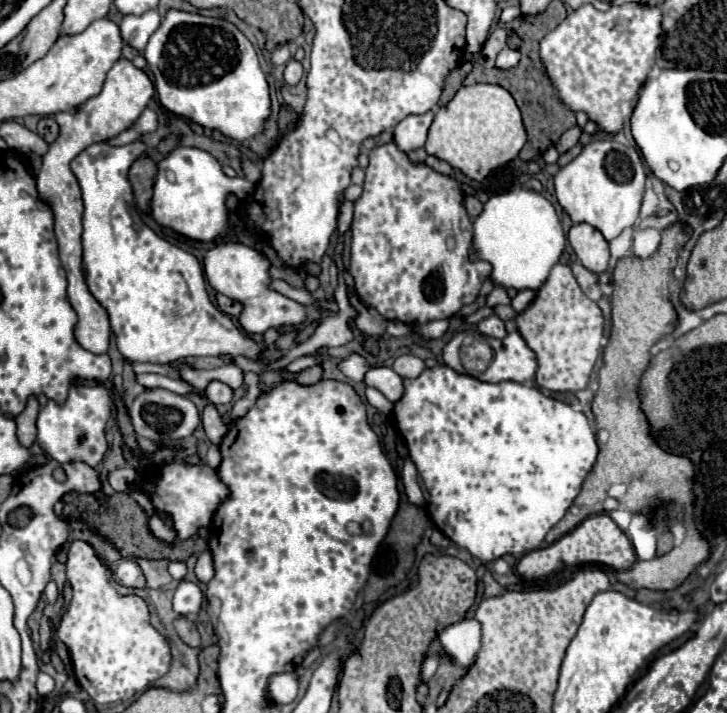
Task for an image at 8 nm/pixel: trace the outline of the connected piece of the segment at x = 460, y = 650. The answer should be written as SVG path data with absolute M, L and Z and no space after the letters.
M471 618L471 620L461 620L449 628L445 628L439 634L439 640L447 652L447 656L463 666L469 668L479 652L479 642L481 642L481 622Z

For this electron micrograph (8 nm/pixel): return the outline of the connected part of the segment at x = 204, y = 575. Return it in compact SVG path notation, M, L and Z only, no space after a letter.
M205 550L197 556L197 564L195 564L195 574L201 582L209 582L213 578L213 560L211 560L211 552Z

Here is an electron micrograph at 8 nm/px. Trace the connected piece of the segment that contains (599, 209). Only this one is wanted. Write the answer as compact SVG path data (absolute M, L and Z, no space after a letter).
M593 140L575 160L555 174L555 192L559 204L575 224L587 222L597 228L605 240L613 240L639 218L645 196L643 162L631 146L615 140Z

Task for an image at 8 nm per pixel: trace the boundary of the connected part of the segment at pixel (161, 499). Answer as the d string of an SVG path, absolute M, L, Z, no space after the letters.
M177 458L165 464L161 468L161 476L153 484L147 484L143 490L151 496L151 502L157 508L157 512L173 518L173 524L181 540L191 538L199 526L209 526L215 508L223 498L227 498L227 486L223 486L223 482L215 478L213 468L205 464L187 466L187 464L181 464L181 460Z

